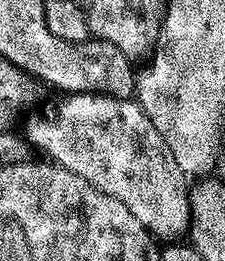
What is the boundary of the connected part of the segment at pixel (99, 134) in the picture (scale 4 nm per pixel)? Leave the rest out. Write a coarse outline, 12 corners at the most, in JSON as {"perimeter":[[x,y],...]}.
{"perimeter":[[71,93],[27,135],[152,236],[189,183],[134,98]]}

